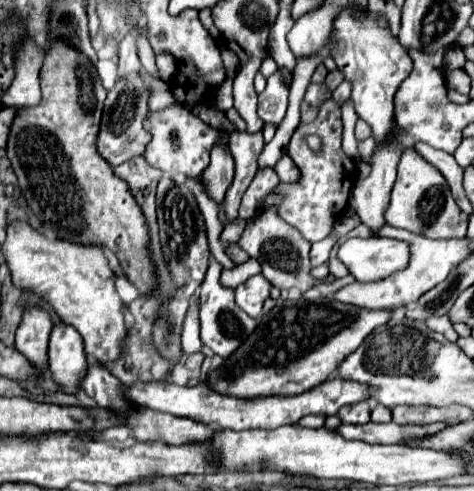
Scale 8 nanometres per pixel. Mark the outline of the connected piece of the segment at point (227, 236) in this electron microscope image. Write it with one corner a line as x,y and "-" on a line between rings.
221,205
221,211
219,211
219,217
223,221
223,233
221,233
221,241
223,243
229,243
231,239
239,239
241,237
241,231
245,229
245,223
241,223
241,219
237,223
225,223
225,217
223,217
223,205

